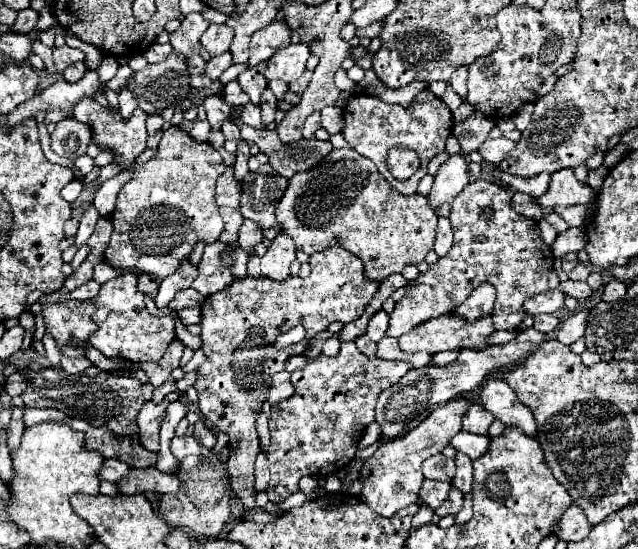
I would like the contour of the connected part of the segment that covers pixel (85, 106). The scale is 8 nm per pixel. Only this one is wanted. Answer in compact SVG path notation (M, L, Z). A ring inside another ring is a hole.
M87 97L87 99L79 101L73 107L73 117L77 121L83 121L83 123L91 125L95 129L95 133L93 133L95 143L101 149L113 149L115 151L115 161L119 161L123 165L123 169L127 165L131 165L139 153L143 153L147 149L147 145L145 145L145 139L147 139L147 129L145 129L147 113L143 109L135 109L129 119L123 119L113 109L103 109L95 99Z

